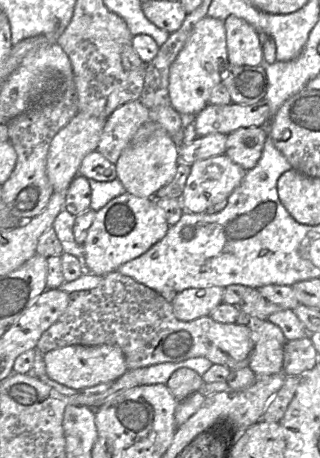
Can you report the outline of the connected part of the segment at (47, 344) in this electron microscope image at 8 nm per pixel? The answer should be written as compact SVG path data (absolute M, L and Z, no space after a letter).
M118 271L105 275L95 288L73 292L69 296L67 309L41 335L36 345L35 349L43 355L52 350L71 345L115 345L122 350L128 370L165 362L182 362L196 357L207 358L213 364L224 365L230 370L249 366L254 343L252 331L248 325L219 323L210 316L203 316L189 322L180 321L174 316L172 304L165 300L162 295Z

